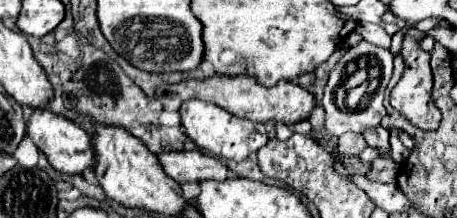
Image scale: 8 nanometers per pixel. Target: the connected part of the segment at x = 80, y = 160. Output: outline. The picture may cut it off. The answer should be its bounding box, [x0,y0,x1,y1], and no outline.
[27,109,95,175]

